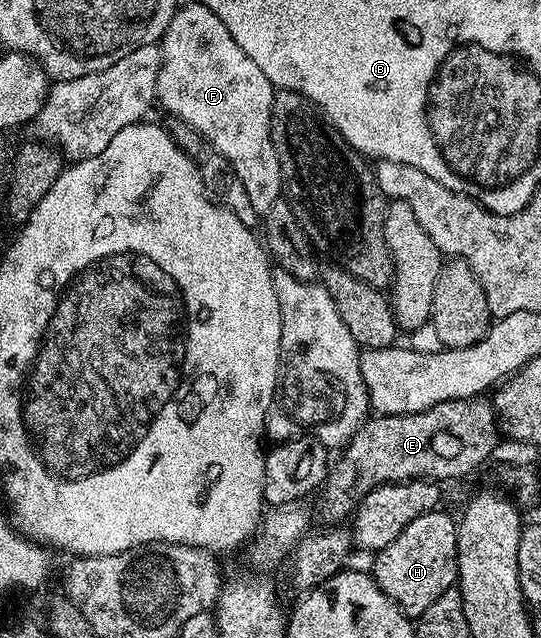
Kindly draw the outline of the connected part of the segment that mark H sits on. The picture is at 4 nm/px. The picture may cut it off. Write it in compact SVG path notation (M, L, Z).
M444 510L427 512L414 518L414 522L410 522L410 526L390 542L390 546L375 553L373 560L376 561L370 567L370 574L405 616L420 617L440 595L446 594L446 590L457 583L457 527L457 521L453 517L451 520Z

